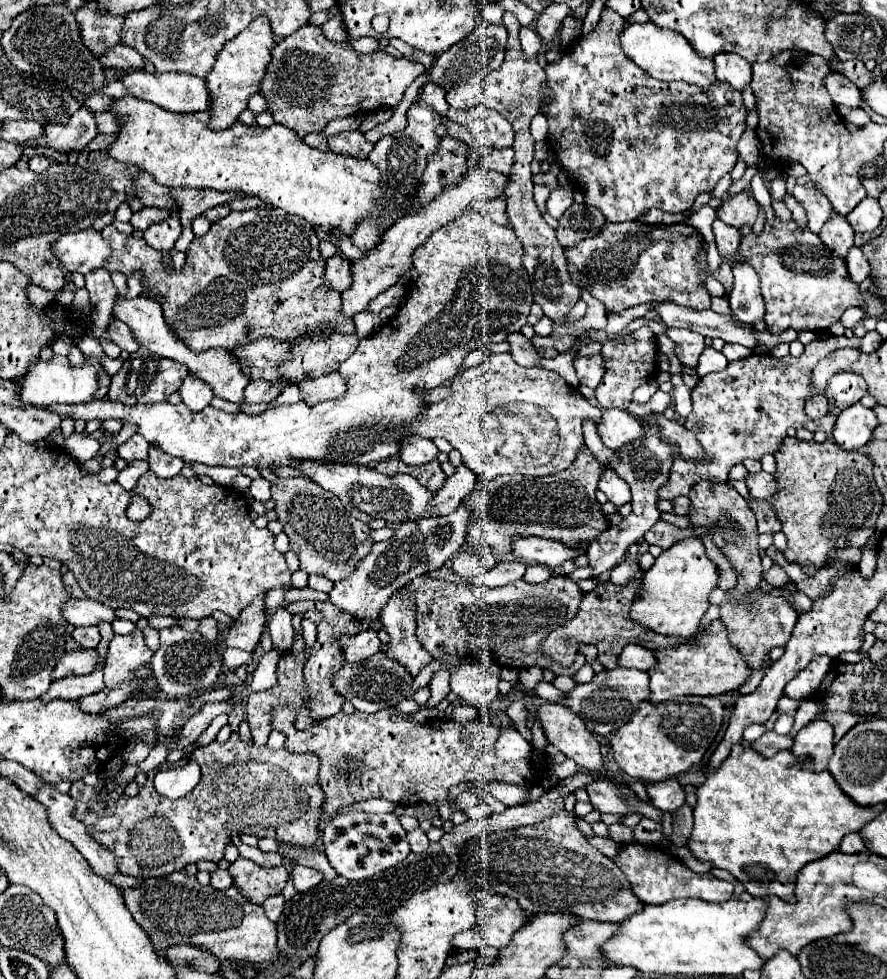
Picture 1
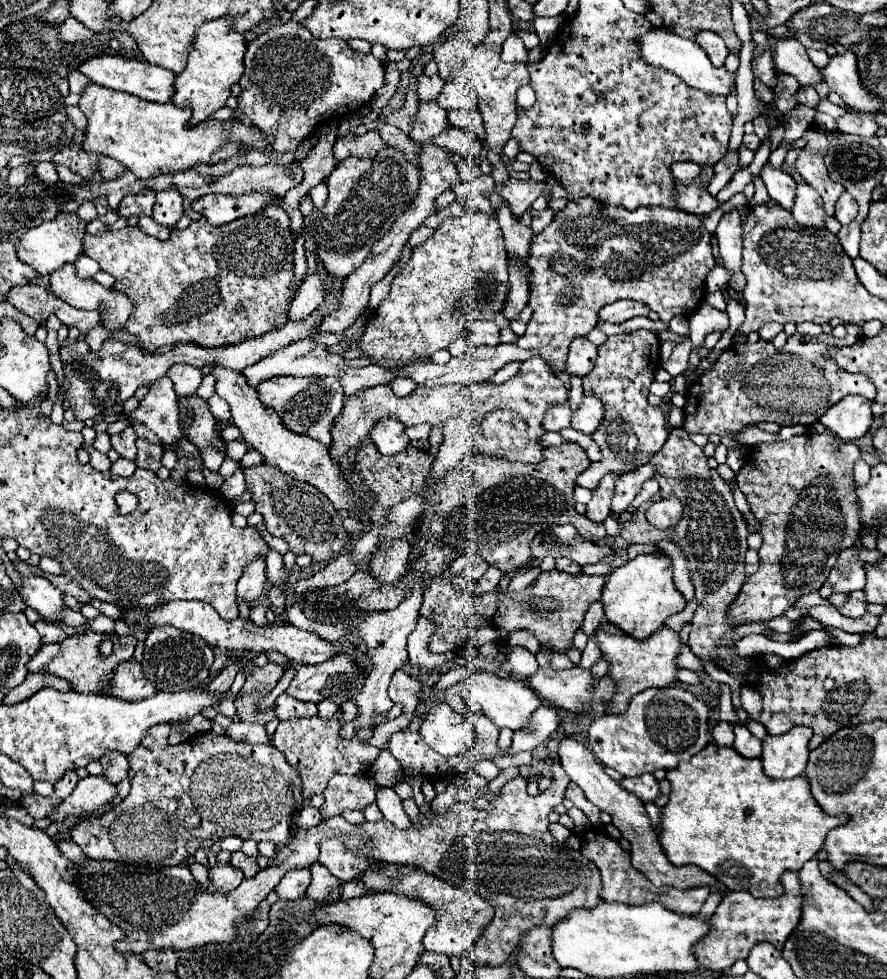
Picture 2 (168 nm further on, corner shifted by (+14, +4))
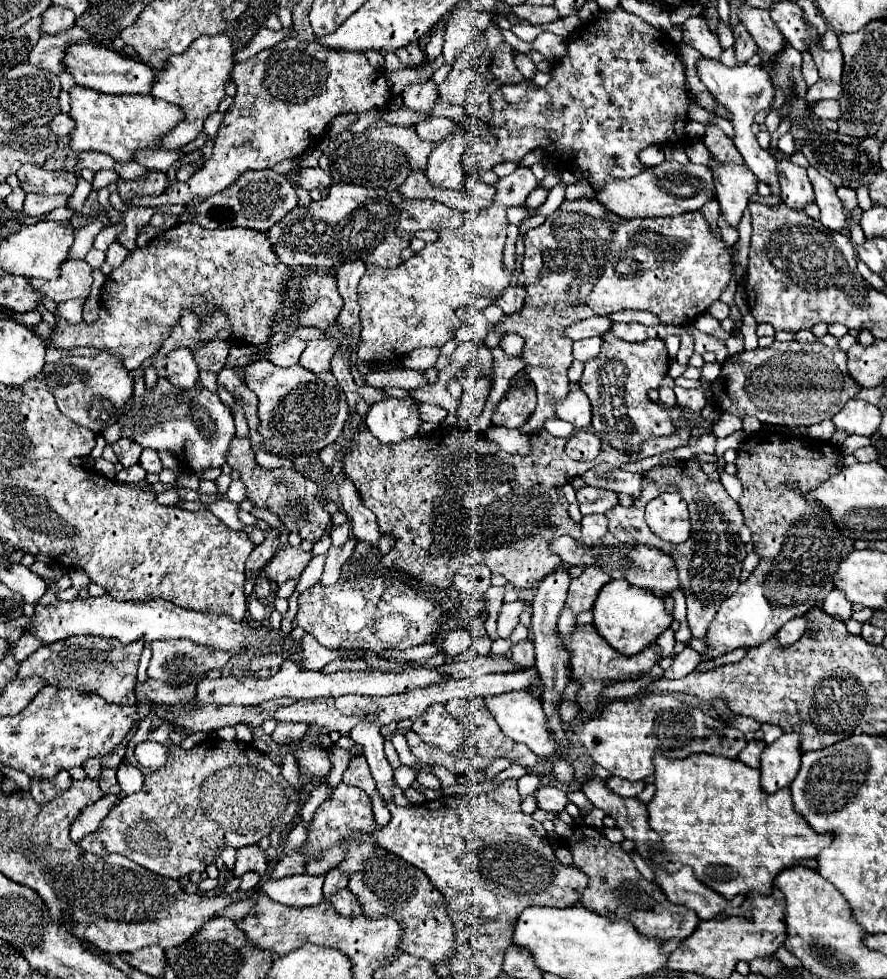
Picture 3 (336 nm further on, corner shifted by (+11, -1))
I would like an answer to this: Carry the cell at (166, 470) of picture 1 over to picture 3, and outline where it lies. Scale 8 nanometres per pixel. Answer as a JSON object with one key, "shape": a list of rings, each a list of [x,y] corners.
{"shape":[[[143,449],[141,459],[139,459],[139,465],[141,465],[147,473],[161,473],[161,469],[163,469],[163,465],[161,465],[161,461],[159,461],[159,455],[157,455],[157,451],[153,451],[153,449]]]}

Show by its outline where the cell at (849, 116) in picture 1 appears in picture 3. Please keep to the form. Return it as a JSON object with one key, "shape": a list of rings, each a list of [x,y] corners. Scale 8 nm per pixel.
{"shape":[[[825,99],[825,101],[817,101],[813,105],[813,113],[819,115],[821,119],[839,119],[839,101],[833,99]]]}

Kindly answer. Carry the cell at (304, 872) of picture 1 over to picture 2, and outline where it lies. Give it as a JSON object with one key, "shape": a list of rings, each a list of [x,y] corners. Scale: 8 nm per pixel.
{"shape":[[[298,868],[298,870],[290,870],[286,872],[286,876],[276,884],[274,892],[278,894],[278,898],[282,900],[298,900],[306,894],[308,886],[310,886],[310,870],[306,868]]]}

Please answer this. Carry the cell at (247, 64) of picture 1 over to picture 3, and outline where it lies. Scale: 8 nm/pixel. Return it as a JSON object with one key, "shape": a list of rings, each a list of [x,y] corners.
{"shape":[[[213,35],[213,37],[199,37],[189,45],[189,49],[181,55],[169,57],[165,63],[165,69],[157,73],[155,85],[153,85],[153,97],[159,97],[167,103],[179,105],[185,111],[185,119],[165,135],[163,147],[165,149],[179,149],[199,137],[203,131],[205,119],[217,111],[219,103],[225,97],[225,87],[231,83],[231,71],[235,67],[233,61],[235,55],[235,43],[229,35]]]}

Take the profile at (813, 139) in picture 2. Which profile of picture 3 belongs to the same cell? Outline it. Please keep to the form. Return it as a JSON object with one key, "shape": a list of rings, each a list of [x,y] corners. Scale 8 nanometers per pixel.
{"shape":[[[813,165],[807,167],[807,177],[815,189],[815,199],[821,209],[821,223],[831,231],[843,231],[847,219],[843,213],[843,205],[837,197],[837,187],[829,179],[821,177],[821,173]]]}

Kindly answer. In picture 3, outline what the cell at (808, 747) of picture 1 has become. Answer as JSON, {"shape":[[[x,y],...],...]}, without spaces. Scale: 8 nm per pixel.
{"shape":[[[797,733],[781,735],[775,743],[765,745],[761,753],[761,787],[765,793],[777,793],[793,783],[801,767],[801,743]]]}

